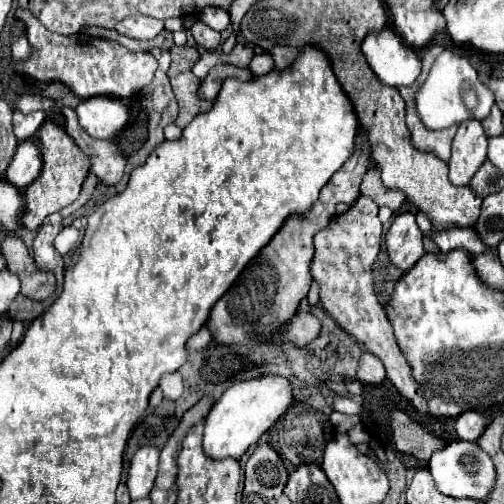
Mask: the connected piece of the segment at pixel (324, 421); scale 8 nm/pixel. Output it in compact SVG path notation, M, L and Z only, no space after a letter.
M296 403L284 417L278 419L278 423L270 429L270 437L268 443L272 445L272 449L282 457L284 465L288 471L304 465L304 463L322 463L322 451L324 451L324 443L328 443L328 439L332 439L334 435L334 427L328 421L328 417L320 411L316 411L314 407L306 405L306 403Z

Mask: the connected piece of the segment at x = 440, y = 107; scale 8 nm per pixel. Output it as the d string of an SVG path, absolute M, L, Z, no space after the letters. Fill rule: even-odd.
M444 49L442 55L436 57L424 85L416 91L414 101L416 101L416 111L422 125L430 131L438 131L438 129L448 129L450 125L460 125L462 121L468 121L468 119L482 121L494 105L494 95L484 83L478 81L478 75L466 57L460 57ZM464 87L474 87L474 97L472 95L464 97L462 93Z

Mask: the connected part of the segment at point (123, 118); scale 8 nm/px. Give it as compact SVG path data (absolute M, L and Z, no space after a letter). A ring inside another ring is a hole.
M92 97L76 107L80 125L94 139L114 137L128 121L128 107L114 97Z

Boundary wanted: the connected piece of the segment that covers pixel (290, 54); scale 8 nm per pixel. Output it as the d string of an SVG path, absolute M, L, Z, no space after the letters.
M274 47L270 53L272 53L274 61L276 61L278 71L284 71L298 57L298 49L292 49L292 47Z

